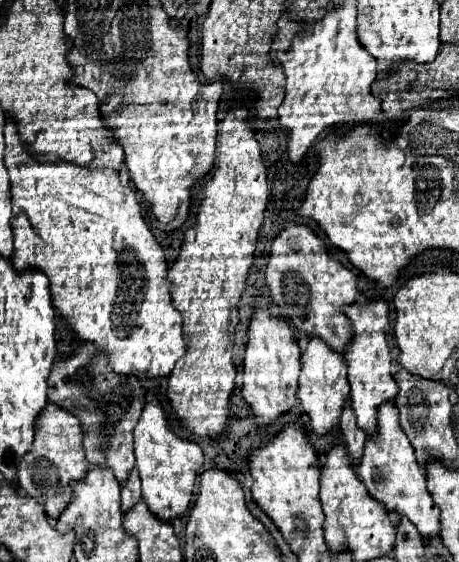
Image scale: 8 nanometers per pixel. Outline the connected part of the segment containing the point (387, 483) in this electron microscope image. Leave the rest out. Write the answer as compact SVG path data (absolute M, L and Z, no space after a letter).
M383 404L377 412L377 438L367 438L363 458L359 462L359 478L369 496L385 506L387 512L399 512L409 518L419 534L427 540L439 536L439 510L427 492L423 468L415 460L415 452L399 426L399 410L393 404Z

